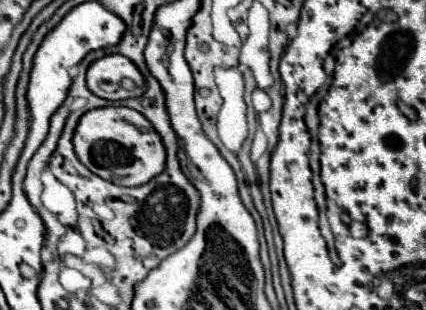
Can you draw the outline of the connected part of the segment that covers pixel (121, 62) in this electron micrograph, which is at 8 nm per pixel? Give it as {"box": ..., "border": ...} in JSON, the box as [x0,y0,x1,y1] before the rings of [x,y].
{"box":[87,54,147,100],"border":[[[109,54],[91,64],[87,86],[93,94],[107,100],[125,100],[141,96],[147,90],[145,76],[123,54]]]}

